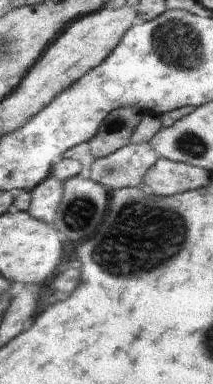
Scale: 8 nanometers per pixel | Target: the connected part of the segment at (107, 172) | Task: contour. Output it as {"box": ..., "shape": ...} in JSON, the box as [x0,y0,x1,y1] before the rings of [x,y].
{"box":[89,142,159,191],"shape":[[[149,142],[127,144],[107,157],[94,159],[89,179],[101,183],[108,191],[125,187],[142,187],[145,173],[159,159]]]}

